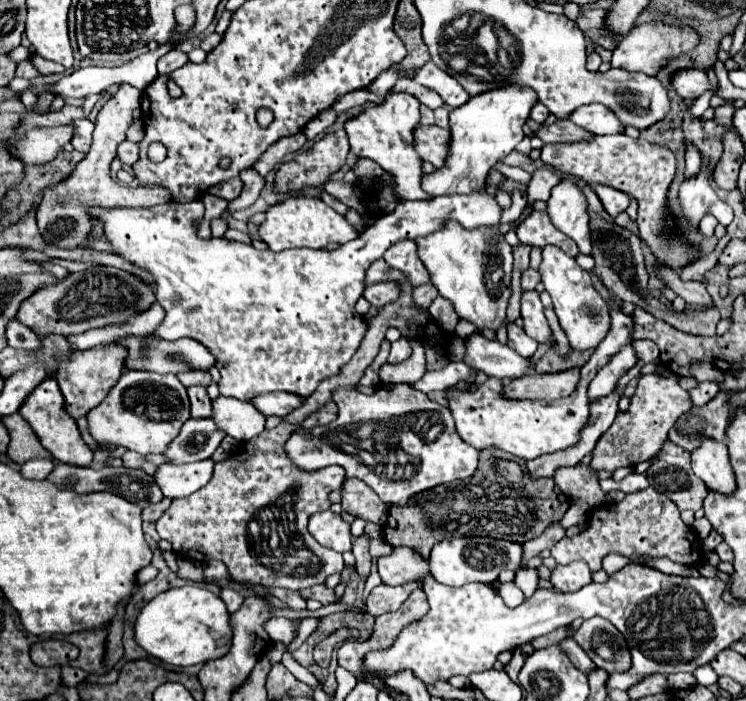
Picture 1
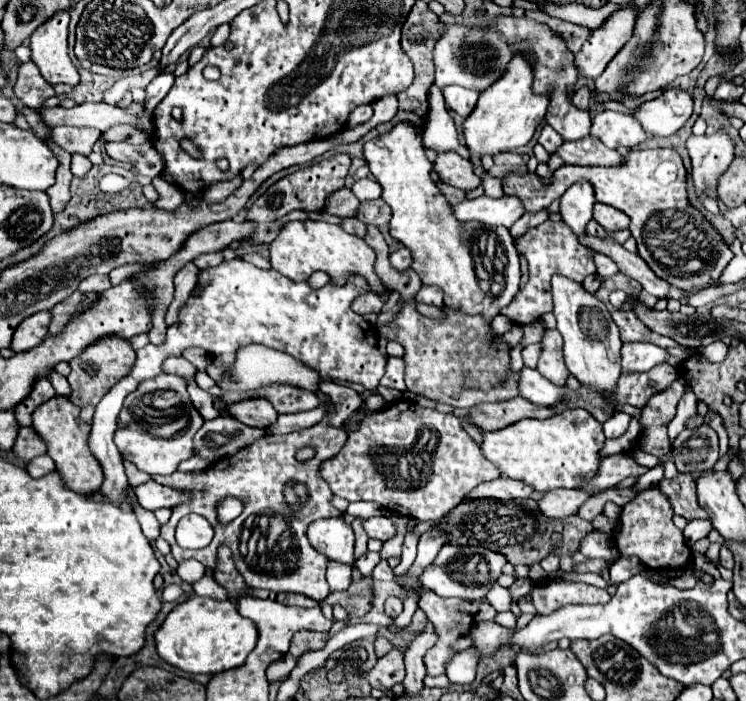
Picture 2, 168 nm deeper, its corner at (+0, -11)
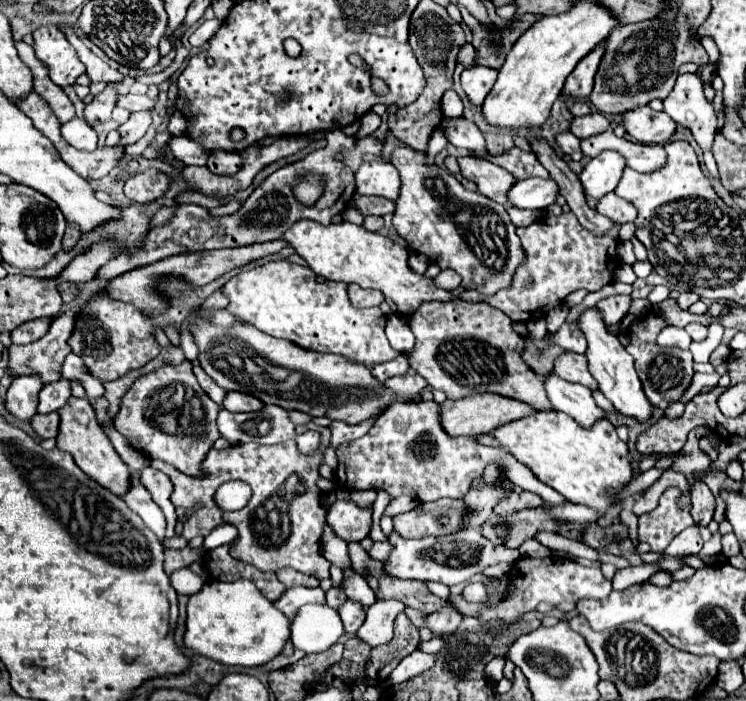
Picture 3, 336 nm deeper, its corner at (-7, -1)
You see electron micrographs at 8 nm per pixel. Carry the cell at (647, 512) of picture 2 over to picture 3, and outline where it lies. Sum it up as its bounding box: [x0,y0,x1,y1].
[638,487,694,553]

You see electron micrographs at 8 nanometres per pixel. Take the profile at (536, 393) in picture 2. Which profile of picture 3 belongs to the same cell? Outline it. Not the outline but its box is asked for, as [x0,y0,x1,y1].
[544,373,604,427]

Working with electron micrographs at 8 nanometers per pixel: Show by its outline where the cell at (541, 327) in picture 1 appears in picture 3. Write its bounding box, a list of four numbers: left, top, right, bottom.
[554,351,596,389]

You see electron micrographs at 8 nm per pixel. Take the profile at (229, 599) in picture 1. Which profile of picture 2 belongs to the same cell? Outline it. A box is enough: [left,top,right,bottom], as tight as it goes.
[191,575,227,599]

